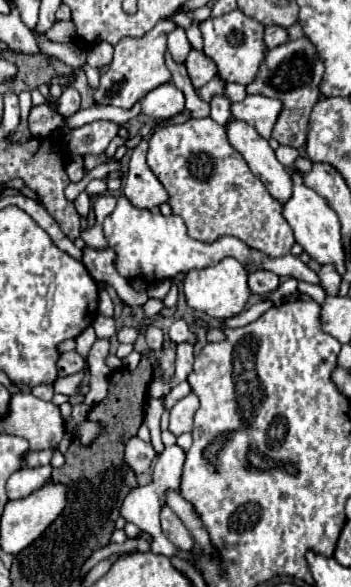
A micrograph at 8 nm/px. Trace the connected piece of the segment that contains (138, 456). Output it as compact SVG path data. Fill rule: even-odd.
M133 437L125 447L125 461L137 475L147 471L155 457L157 457L157 453L155 453L153 445L139 437Z

